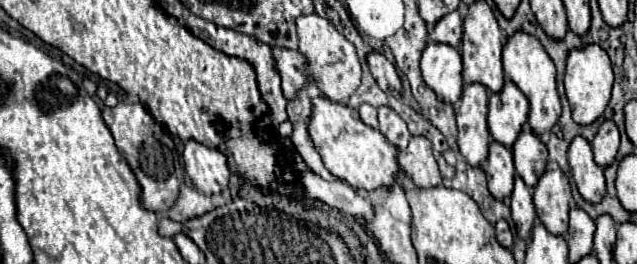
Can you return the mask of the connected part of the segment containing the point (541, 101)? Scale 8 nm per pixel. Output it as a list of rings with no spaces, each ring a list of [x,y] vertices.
[[[516,31],[516,35],[510,35],[508,41],[504,43],[502,49],[502,65],[504,65],[504,75],[512,83],[518,85],[518,89],[526,95],[530,101],[530,113],[528,113],[528,123],[536,135],[542,135],[548,131],[560,117],[560,97],[556,91],[556,67],[550,59],[550,55],[544,51],[542,43],[524,31]]]

